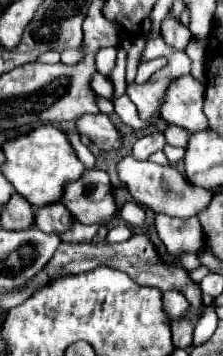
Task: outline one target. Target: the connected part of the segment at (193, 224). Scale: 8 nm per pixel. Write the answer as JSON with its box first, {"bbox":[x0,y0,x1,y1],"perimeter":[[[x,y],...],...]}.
{"bbox":[155,213,203,259],"perimeter":[[[165,213],[155,215],[155,229],[167,253],[179,259],[183,253],[197,253],[203,245],[203,231],[197,217],[177,219],[167,217]]]}

